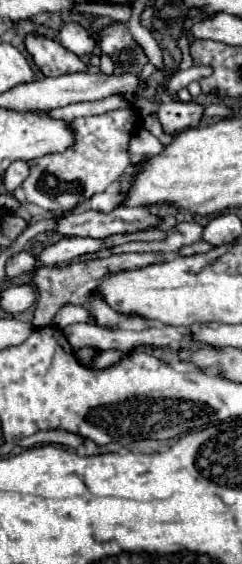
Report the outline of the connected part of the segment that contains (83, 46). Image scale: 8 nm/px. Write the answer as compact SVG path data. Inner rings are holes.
M65 23L65 27L59 33L59 41L63 43L65 49L69 49L75 55L85 55L91 57L93 49L95 49L95 39L89 31L85 31L85 27L81 27L79 23Z

